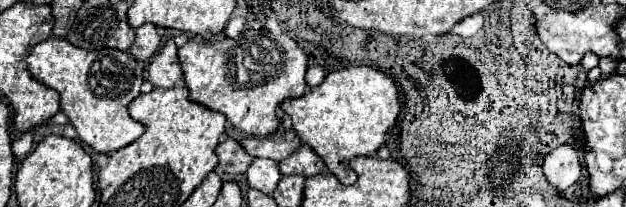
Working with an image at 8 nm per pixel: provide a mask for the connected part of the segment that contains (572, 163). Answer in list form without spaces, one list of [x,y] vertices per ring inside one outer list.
[[[566,143],[544,157],[542,169],[554,189],[566,191],[580,179],[580,151]]]

